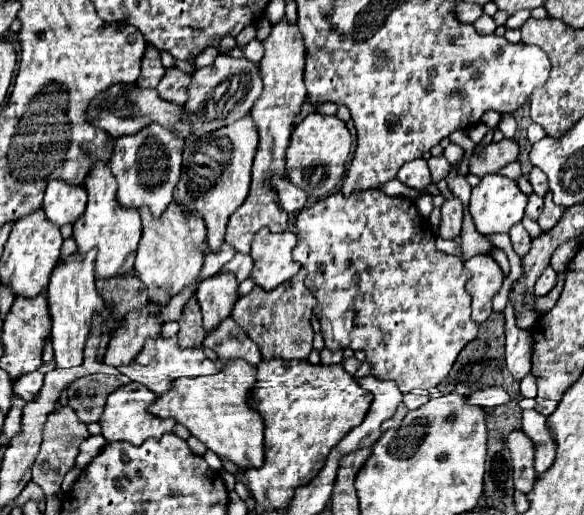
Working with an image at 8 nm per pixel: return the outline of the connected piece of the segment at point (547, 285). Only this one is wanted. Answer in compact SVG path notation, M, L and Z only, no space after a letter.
M549 266L549 268L545 268L545 272L541 274L541 278L535 284L535 296L545 296L547 292L551 292L555 288L555 284L557 284L557 272Z

